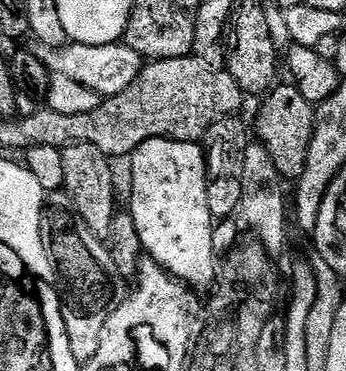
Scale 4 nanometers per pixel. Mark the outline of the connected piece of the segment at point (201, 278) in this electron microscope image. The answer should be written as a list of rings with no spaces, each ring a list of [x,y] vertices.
[[[157,138],[156,140],[148,140],[144,144],[140,144],[140,148],[136,148],[133,154],[129,155],[130,162],[130,218],[134,221],[134,230],[138,233],[138,242],[146,249],[145,257],[151,262],[160,264],[163,268],[180,282],[185,282],[191,288],[199,288],[198,286],[206,286],[215,281],[216,278],[216,255],[212,248],[212,234],[216,225],[216,220],[212,216],[212,212],[208,212],[208,175],[206,173],[206,151],[197,142],[177,142],[176,140],[164,140]]]

